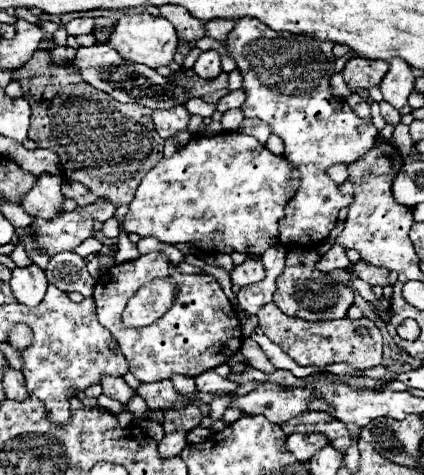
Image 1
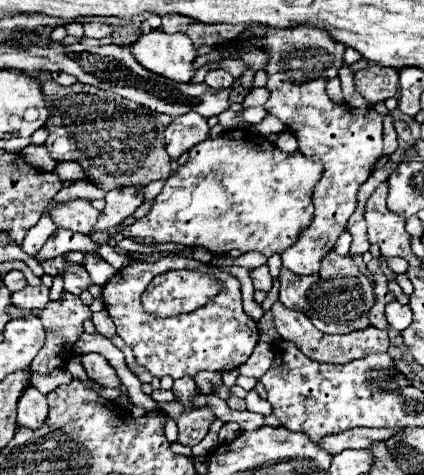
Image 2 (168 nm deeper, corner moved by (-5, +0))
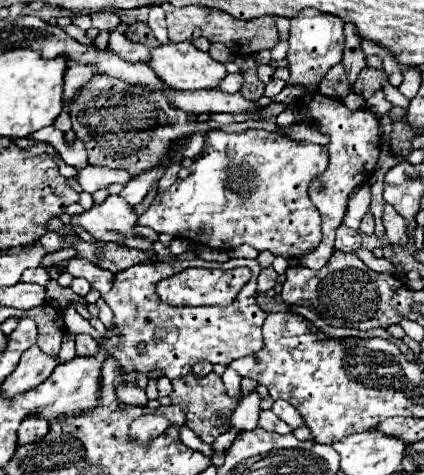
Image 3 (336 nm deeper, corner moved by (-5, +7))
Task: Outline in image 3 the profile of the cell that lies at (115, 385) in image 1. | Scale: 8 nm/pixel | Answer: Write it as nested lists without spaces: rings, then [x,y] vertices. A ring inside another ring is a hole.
[[[77,335],[75,345],[77,345],[77,357],[95,357],[99,351],[95,339],[89,335]]]

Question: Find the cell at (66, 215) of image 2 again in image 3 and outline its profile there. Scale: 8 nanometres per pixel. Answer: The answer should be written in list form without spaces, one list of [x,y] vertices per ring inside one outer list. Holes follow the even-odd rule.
[[[119,195],[107,197],[103,203],[93,205],[91,209],[77,213],[71,217],[71,225],[83,227],[97,241],[115,241],[133,249],[151,249],[143,237],[137,237],[131,229],[137,223],[137,215],[133,207],[125,205]],[[121,231],[121,233],[113,233]]]

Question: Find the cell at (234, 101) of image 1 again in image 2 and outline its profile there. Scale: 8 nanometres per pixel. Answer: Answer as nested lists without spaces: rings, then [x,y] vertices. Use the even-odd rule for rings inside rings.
[[[253,88],[247,98],[243,100],[243,106],[249,108],[249,106],[263,106],[265,102],[269,100],[269,90],[267,88]]]

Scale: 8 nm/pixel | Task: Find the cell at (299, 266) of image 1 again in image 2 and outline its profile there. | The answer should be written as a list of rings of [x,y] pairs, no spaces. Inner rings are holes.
[[[329,252],[321,270],[313,276],[299,276],[281,268],[279,274],[281,292],[279,302],[287,308],[301,310],[321,332],[325,334],[349,334],[353,330],[363,330],[369,326],[369,310],[375,304],[375,292],[369,278],[355,266],[351,256],[339,256]]]

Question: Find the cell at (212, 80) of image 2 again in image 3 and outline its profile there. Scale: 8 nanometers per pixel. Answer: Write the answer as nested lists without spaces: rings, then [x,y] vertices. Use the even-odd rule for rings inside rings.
[[[227,73],[221,83],[219,83],[219,89],[223,89],[225,93],[235,93],[239,91],[243,85],[243,77],[239,73]]]

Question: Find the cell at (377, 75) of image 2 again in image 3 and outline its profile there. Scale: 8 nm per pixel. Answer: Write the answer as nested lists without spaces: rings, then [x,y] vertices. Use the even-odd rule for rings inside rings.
[[[365,67],[365,69],[361,69],[357,81],[353,83],[353,91],[363,95],[365,99],[369,99],[373,93],[377,93],[383,87],[383,81],[385,81],[383,71],[373,69],[373,67]]]

